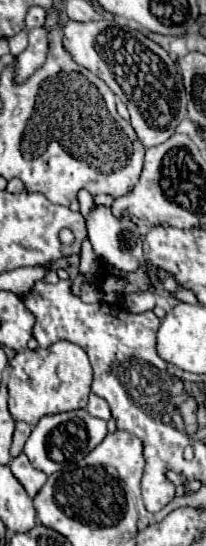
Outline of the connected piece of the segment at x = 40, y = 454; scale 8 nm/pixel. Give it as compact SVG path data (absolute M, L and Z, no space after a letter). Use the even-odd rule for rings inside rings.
M70 410L70 412L62 412L54 416L50 414L50 416L44 416L32 428L32 434L24 446L24 454L28 456L30 464L36 470L42 470L44 474L50 476L62 470L66 464L82 460L104 440L104 436L106 436L106 422L90 416L88 410Z

